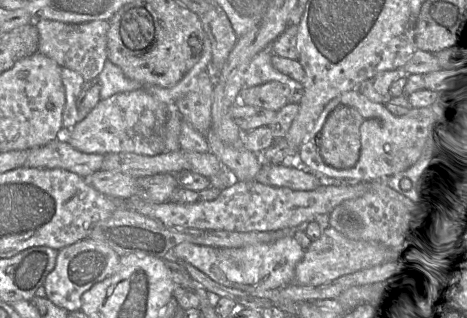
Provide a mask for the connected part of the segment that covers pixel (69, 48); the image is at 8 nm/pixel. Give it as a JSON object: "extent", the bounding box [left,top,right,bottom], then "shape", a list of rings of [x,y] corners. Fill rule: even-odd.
{"extent":[35,19,107,81],"shape":[[[50,19],[35,20],[38,29],[38,52],[56,61],[62,68],[79,73],[85,81],[98,80],[107,60],[107,20],[94,20],[83,23],[65,23]]]}

